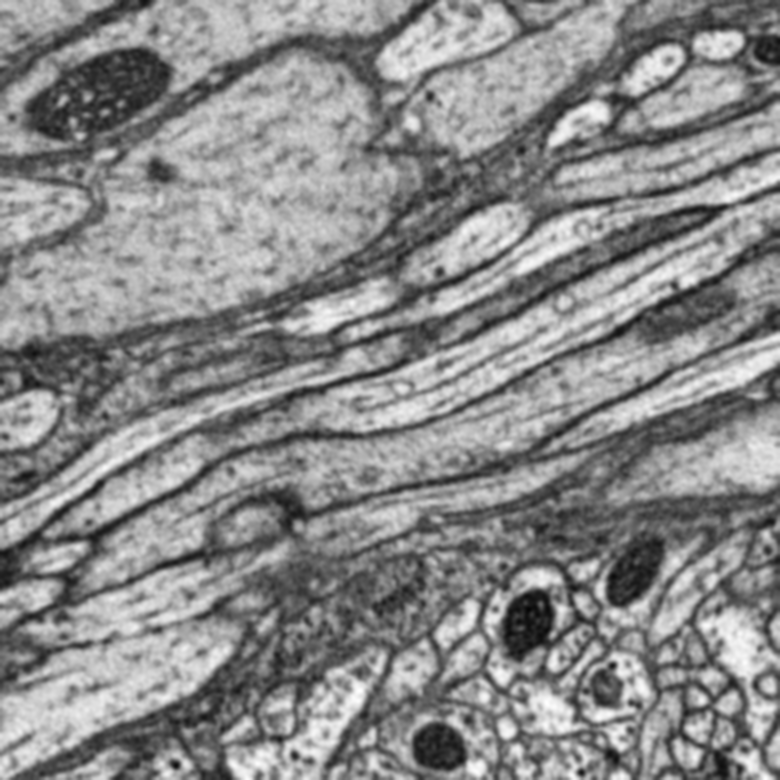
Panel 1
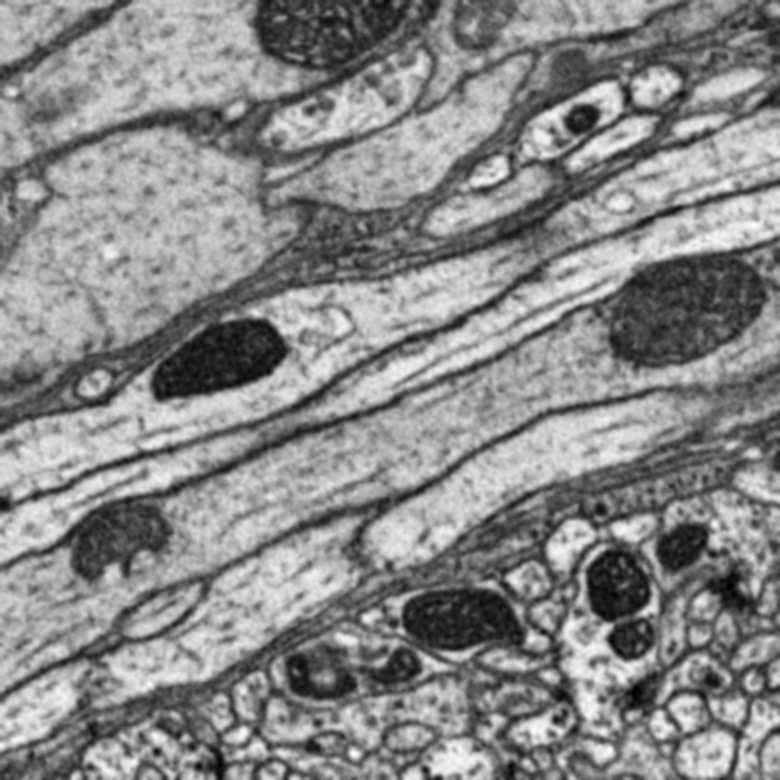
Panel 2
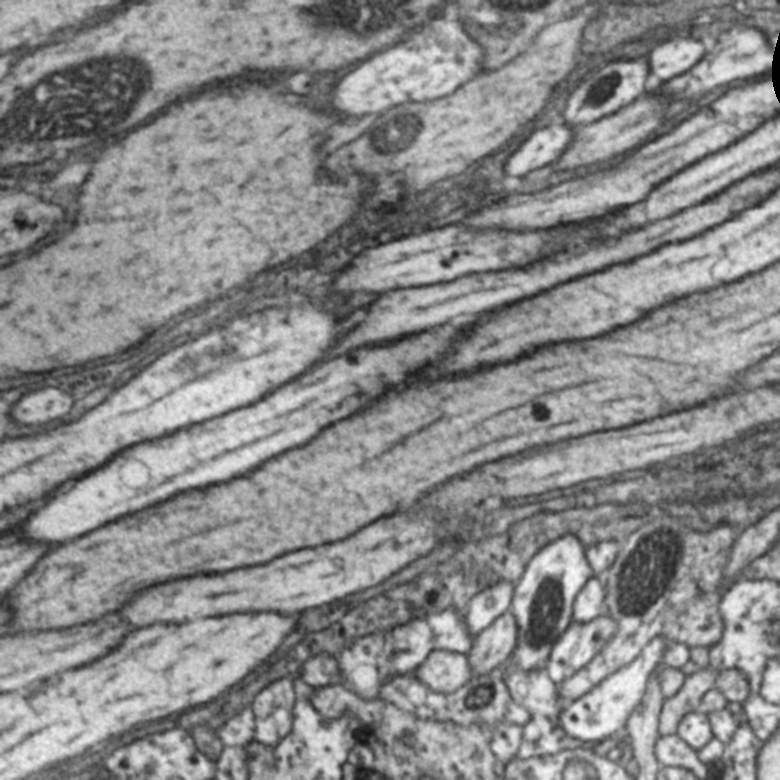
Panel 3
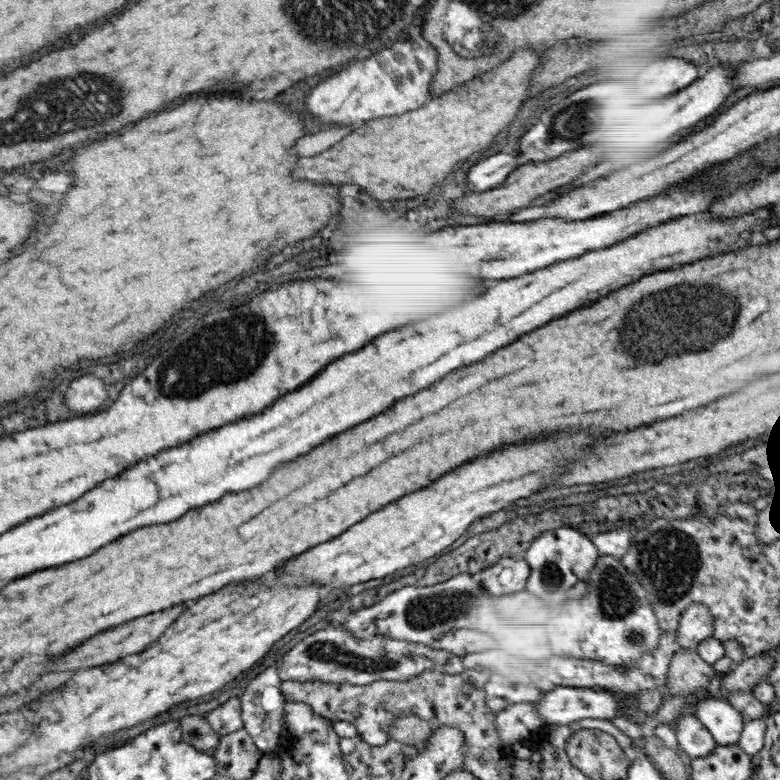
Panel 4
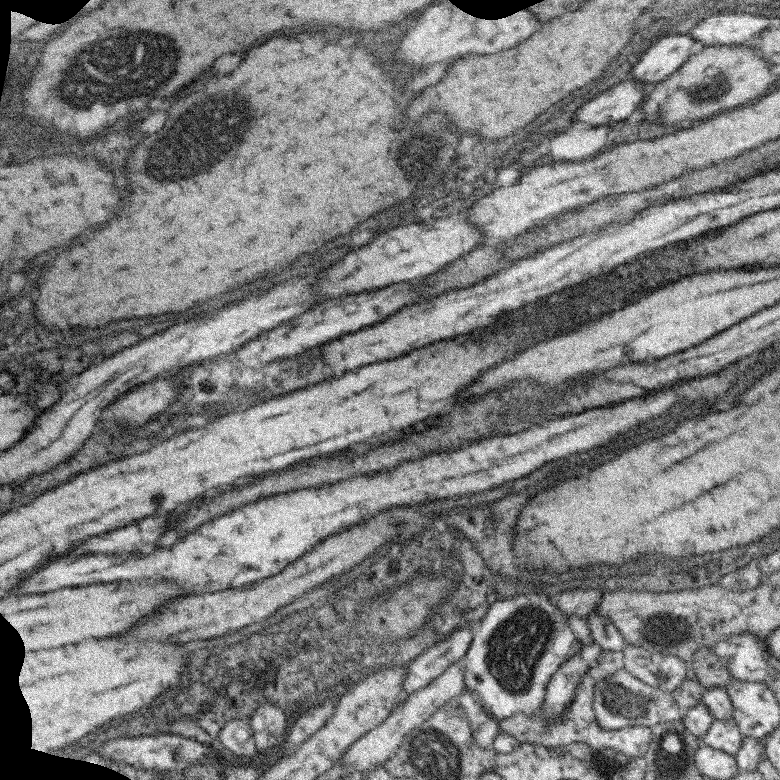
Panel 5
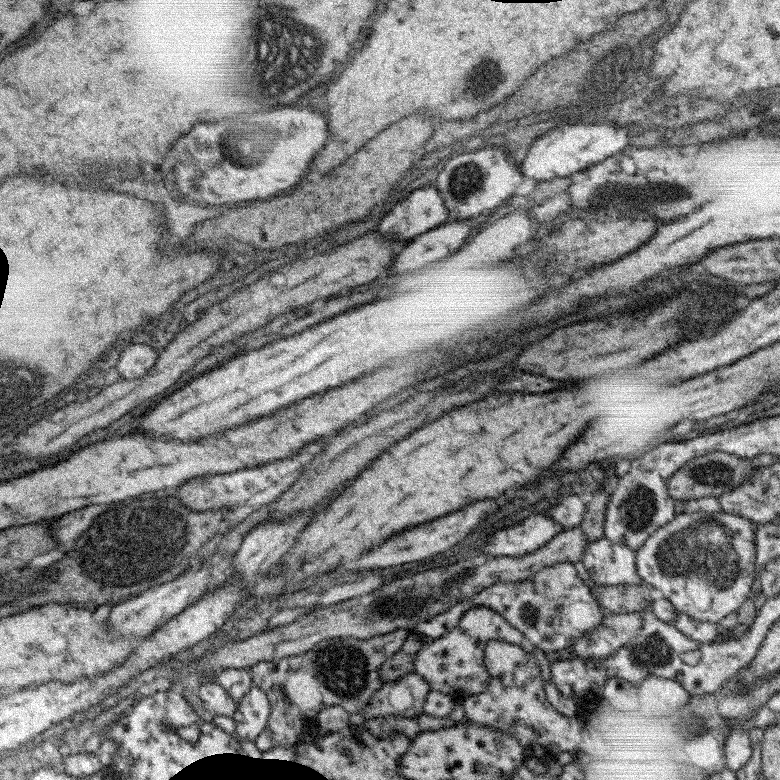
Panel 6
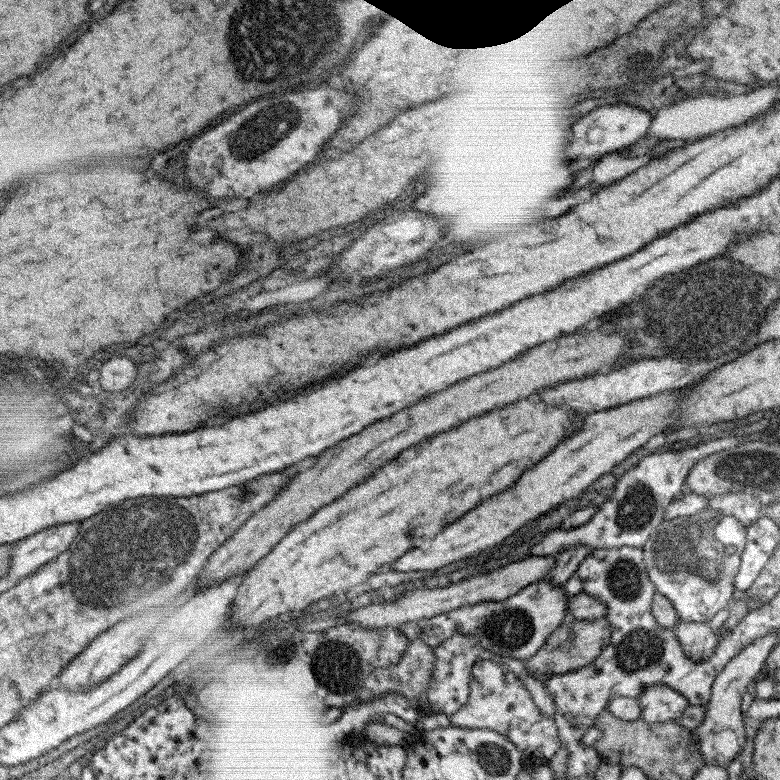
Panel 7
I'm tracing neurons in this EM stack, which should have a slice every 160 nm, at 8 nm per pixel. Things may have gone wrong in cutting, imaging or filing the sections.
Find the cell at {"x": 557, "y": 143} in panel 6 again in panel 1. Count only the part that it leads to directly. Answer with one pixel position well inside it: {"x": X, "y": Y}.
{"x": 718, "y": 45}

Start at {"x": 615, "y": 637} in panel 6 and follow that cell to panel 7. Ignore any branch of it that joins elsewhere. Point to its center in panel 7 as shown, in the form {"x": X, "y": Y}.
{"x": 573, "y": 645}

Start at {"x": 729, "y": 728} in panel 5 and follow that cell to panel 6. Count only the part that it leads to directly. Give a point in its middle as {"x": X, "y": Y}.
{"x": 657, "y": 698}

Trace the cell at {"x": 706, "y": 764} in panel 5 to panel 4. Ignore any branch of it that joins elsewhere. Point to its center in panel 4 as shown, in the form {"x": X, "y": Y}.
{"x": 696, "y": 742}

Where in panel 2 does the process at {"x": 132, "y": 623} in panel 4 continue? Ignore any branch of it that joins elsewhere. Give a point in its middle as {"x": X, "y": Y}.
{"x": 157, "y": 615}

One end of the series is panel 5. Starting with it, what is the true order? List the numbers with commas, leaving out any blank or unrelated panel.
5, 1, 3, 4, 2, 7, 6

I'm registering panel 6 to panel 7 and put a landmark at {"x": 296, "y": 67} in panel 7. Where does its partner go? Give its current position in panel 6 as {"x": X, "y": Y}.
{"x": 304, "y": 78}

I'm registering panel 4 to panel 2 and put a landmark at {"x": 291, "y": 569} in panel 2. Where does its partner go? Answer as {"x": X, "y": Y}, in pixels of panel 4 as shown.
{"x": 292, "y": 576}

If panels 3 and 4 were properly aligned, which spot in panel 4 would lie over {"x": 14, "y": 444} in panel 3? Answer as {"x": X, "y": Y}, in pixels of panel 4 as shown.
{"x": 35, "y": 448}

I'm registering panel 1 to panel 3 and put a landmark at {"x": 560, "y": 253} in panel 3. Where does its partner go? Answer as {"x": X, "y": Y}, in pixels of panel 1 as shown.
{"x": 560, "y": 256}

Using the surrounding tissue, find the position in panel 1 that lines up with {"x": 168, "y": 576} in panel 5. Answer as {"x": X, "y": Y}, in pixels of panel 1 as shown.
{"x": 171, "y": 575}

